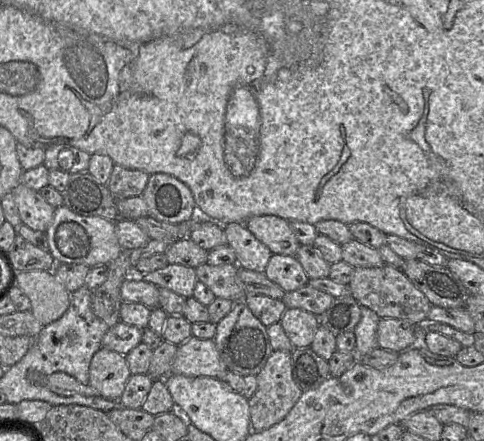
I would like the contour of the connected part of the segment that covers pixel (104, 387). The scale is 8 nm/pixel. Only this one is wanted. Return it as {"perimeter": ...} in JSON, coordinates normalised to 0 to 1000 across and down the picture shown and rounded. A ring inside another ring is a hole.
{"perimeter":[[[209,787],[186,821],[182,873],[198,887],[198,896],[223,907],[246,909],[271,850],[256,805]]]}

